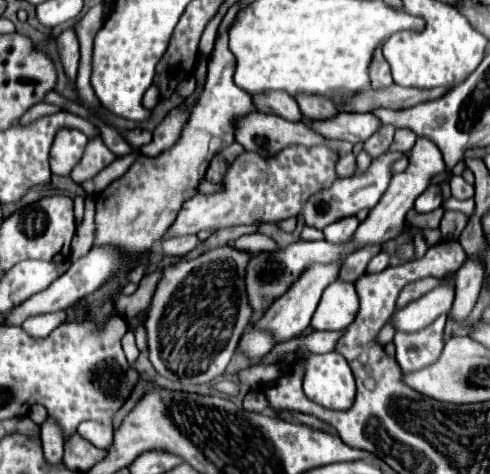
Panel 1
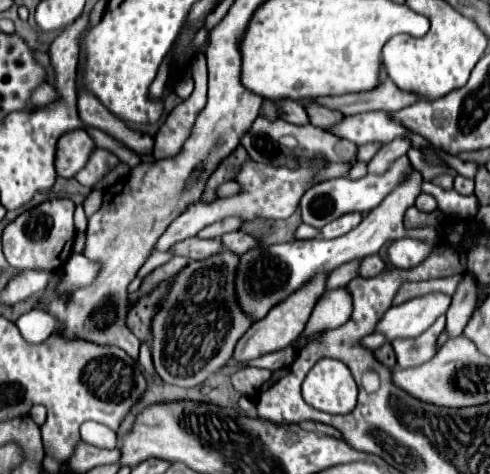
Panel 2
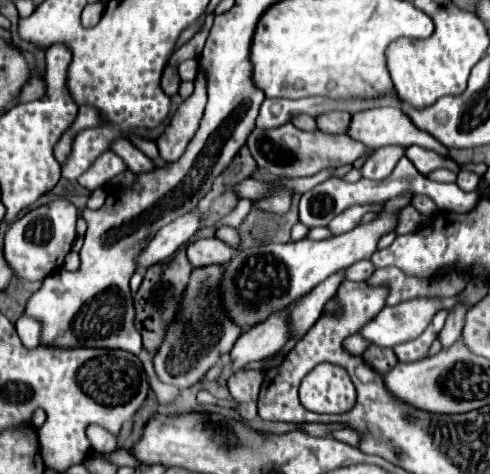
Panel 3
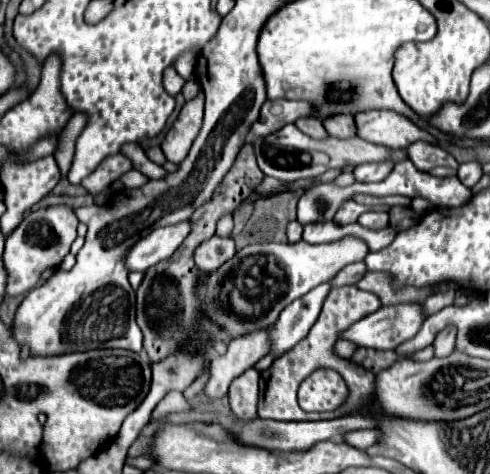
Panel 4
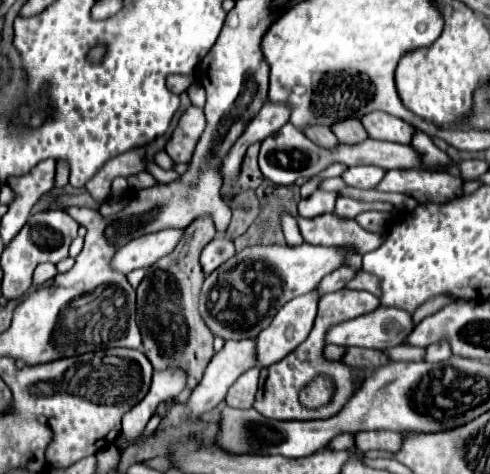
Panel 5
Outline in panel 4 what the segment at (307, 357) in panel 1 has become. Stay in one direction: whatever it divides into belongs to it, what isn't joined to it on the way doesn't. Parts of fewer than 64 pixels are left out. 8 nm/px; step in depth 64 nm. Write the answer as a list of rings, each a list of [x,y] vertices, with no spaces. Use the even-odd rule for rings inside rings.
[[[318,368],[312,372],[298,390],[300,408],[306,412],[328,412],[336,410],[348,398],[348,386],[338,372],[330,368]]]

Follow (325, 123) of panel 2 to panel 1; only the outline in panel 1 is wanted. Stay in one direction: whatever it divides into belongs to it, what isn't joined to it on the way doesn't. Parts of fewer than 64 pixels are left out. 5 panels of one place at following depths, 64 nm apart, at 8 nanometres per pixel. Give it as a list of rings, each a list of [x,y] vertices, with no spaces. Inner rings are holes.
[[[296,96],[300,110],[304,112],[306,118],[310,120],[326,120],[336,116],[336,106],[326,98],[326,96]]]

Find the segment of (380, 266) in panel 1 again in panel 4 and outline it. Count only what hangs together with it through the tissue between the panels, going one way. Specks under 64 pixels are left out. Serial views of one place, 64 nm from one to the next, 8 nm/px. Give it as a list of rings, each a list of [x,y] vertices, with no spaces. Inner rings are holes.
[[[354,262],[354,264],[344,266],[330,282],[332,282],[334,288],[344,286],[344,284],[356,284],[364,274],[366,274],[366,264],[364,262]]]

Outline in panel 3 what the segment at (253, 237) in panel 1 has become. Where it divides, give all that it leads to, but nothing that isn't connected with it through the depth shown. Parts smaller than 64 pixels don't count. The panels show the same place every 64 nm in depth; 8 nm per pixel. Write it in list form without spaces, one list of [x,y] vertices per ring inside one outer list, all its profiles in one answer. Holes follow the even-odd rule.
[[[220,228],[218,232],[216,232],[216,236],[218,238],[222,238],[222,240],[232,240],[232,244],[228,244],[228,246],[232,246],[236,252],[240,252],[240,234],[238,234],[238,230],[236,228]]]

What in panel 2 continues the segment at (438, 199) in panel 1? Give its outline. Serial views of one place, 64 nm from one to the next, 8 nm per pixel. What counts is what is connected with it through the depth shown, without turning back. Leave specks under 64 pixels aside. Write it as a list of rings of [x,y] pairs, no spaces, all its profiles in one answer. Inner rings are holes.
[[[420,194],[418,198],[416,198],[416,208],[424,208],[424,212],[434,212],[436,208],[438,208],[438,204],[436,204],[436,198],[434,196],[428,196],[428,194]]]

